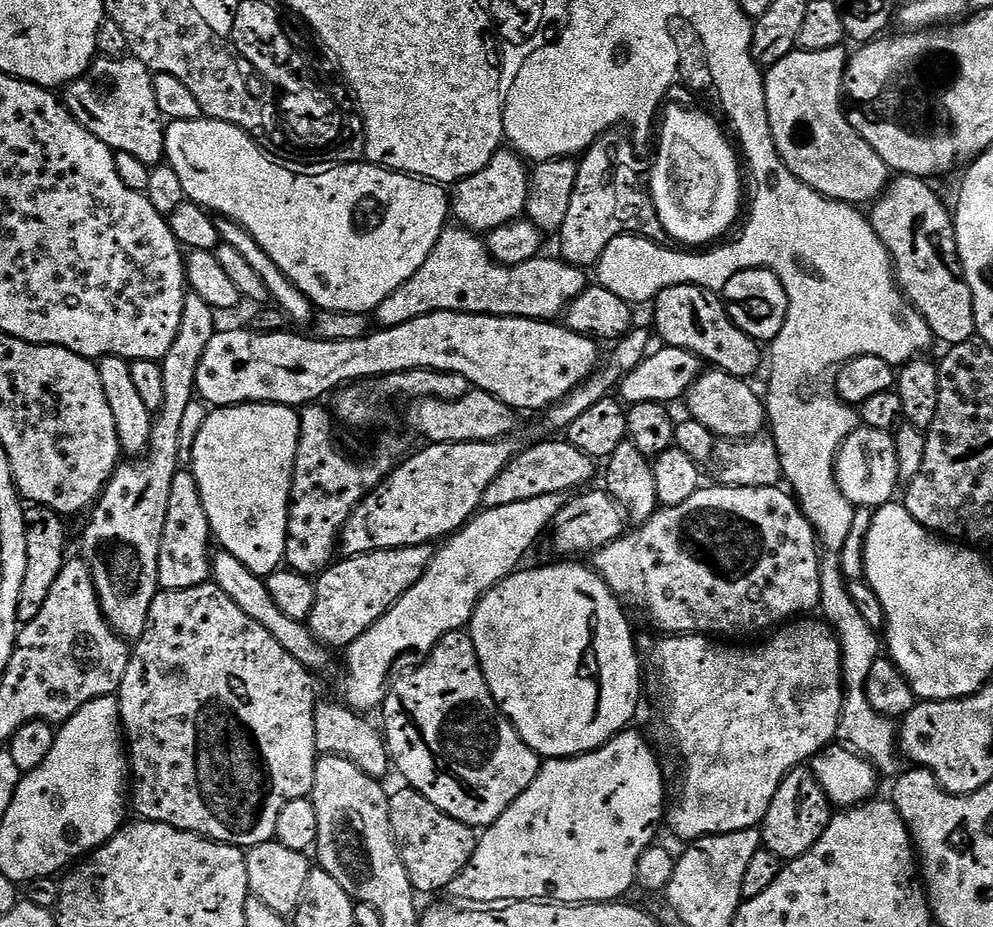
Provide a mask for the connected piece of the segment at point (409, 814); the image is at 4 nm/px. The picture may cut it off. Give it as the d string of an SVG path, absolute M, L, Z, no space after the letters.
M400 786L388 798L390 810L390 826L398 846L398 854L402 858L402 866L406 866L406 874L417 893L440 892L451 889L454 878L466 870L470 858L476 849L477 833L468 824L450 818L434 802L430 802L413 788Z

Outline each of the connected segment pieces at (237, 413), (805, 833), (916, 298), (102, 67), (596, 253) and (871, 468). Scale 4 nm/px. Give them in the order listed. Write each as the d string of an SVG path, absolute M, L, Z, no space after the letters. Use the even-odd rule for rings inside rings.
M235 404L232 408L212 408L194 442L190 471L198 482L206 518L210 518L215 543L234 554L246 570L268 577L284 564L288 537L288 503L292 500L292 475L298 454L300 413L284 404Z
M811 767L794 768L778 786L778 794L774 794L770 810L766 810L764 823L759 827L763 847L778 854L782 861L797 860L799 856L809 852L818 838L822 838L833 815L834 806L829 802L828 795L822 790Z
M897 175L870 208L874 230L892 255L899 287L944 346L961 344L977 335L974 298L960 264L953 213L940 201L927 179Z
M131 55L97 58L83 76L63 89L62 103L83 128L113 153L134 154L134 158L155 166L165 159L166 121L154 99L152 77L147 66Z
M624 130L605 132L579 157L578 183L570 198L566 222L562 222L558 233L559 255L568 264L591 269L600 261L610 242L639 233L636 231L643 220L645 237L660 238L665 235L656 208L650 203L650 188L645 173L644 176L640 173L640 160L636 157L631 139L633 137Z
M857 426L844 442L836 455L836 481L842 494L857 510L875 510L883 504L897 499L896 487L902 484L898 470L898 450L893 433Z

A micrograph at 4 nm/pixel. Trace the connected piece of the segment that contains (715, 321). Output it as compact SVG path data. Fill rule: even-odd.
M696 284L670 286L662 290L654 301L656 307L655 335L661 336L670 348L681 348L698 354L713 369L732 376L752 378L760 368L761 345L753 336L747 336L728 316L724 301L708 288ZM712 363L712 364L711 364Z

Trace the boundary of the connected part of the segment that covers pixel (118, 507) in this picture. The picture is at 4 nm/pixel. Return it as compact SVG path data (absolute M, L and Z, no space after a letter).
M189 291L185 295L182 306L182 326L178 326L178 338L174 338L174 346L170 346L170 350L164 355L162 361L165 399L154 414L148 450L143 456L129 459L117 467L108 485L100 493L99 500L91 509L92 517L84 528L82 556L92 572L92 581L96 587L100 609L108 625L126 642L139 640L146 630L150 606L160 588L158 554L162 542L162 530L166 526L166 510L170 510L170 482L174 482L174 474L180 464L178 430L182 430L182 418L186 406L190 406L190 402L196 396L198 362L202 362L202 354L206 354L206 346L210 346L210 338L214 338L217 334L216 319L218 319L217 313L210 306L206 306L206 302L198 293Z

